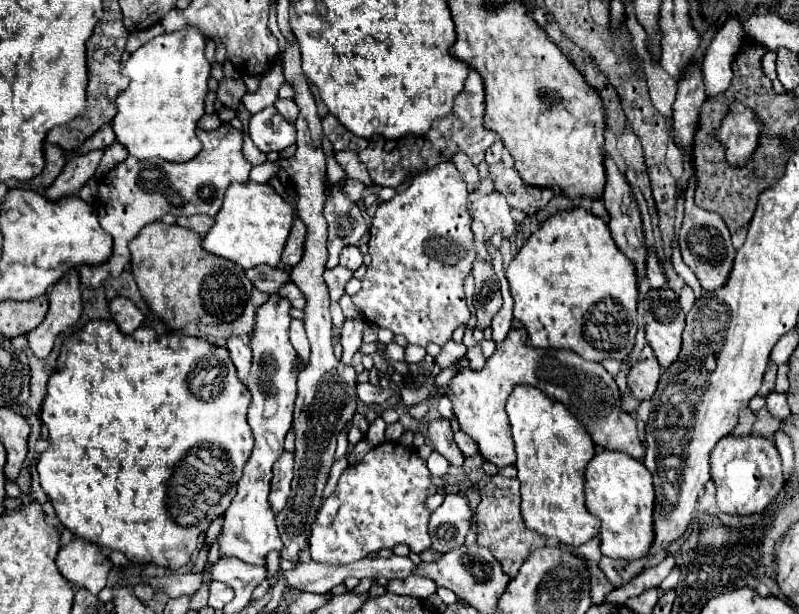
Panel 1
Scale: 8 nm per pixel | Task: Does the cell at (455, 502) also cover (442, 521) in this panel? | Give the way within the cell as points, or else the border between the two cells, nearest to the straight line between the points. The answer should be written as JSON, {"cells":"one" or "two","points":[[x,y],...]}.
{"cells":"one","points":[[452,514]]}

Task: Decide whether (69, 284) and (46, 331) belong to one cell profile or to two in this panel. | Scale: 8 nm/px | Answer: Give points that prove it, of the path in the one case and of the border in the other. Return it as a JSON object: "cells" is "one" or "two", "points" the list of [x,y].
{"cells":"one","points":[[45,330]]}

